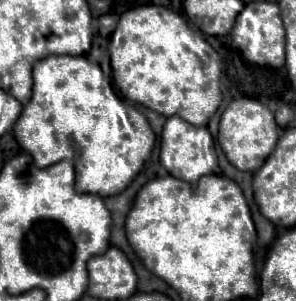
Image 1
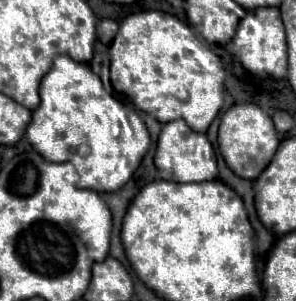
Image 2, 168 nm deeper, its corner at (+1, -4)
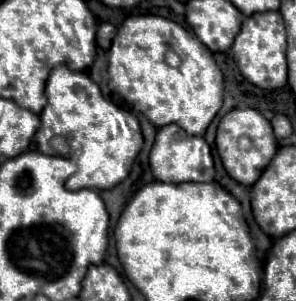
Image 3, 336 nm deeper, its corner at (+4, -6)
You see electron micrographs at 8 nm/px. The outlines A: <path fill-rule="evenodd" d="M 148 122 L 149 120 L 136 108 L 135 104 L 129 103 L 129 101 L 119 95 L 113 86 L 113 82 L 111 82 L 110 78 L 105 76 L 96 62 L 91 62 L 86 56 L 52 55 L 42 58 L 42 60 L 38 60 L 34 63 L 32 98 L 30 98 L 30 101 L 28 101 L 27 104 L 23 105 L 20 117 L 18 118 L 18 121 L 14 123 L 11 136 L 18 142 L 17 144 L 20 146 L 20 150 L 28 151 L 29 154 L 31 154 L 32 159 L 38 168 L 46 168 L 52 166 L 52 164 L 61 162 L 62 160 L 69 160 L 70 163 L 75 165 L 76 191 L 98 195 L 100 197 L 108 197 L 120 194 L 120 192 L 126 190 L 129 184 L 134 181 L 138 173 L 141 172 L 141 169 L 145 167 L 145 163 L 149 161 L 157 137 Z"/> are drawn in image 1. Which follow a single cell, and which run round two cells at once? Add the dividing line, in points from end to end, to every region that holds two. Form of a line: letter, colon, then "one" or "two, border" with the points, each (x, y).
A: one

